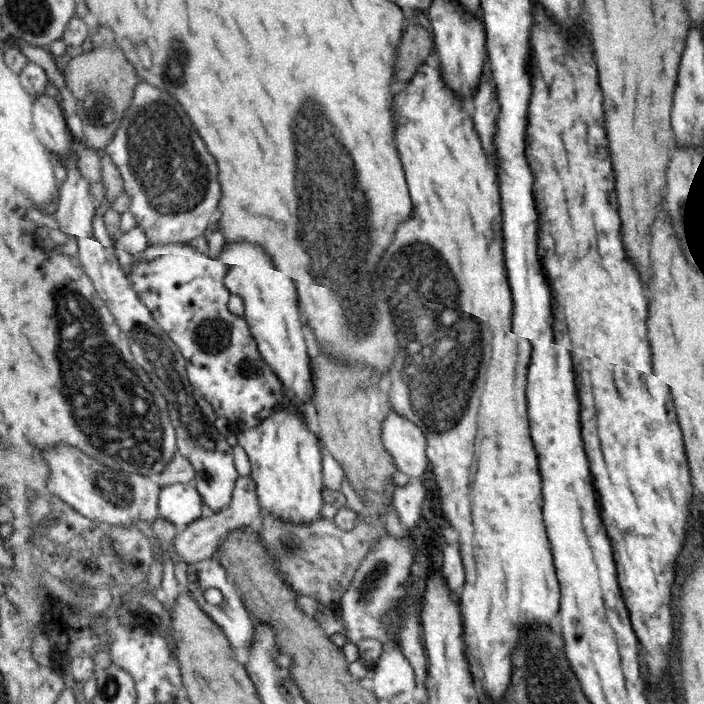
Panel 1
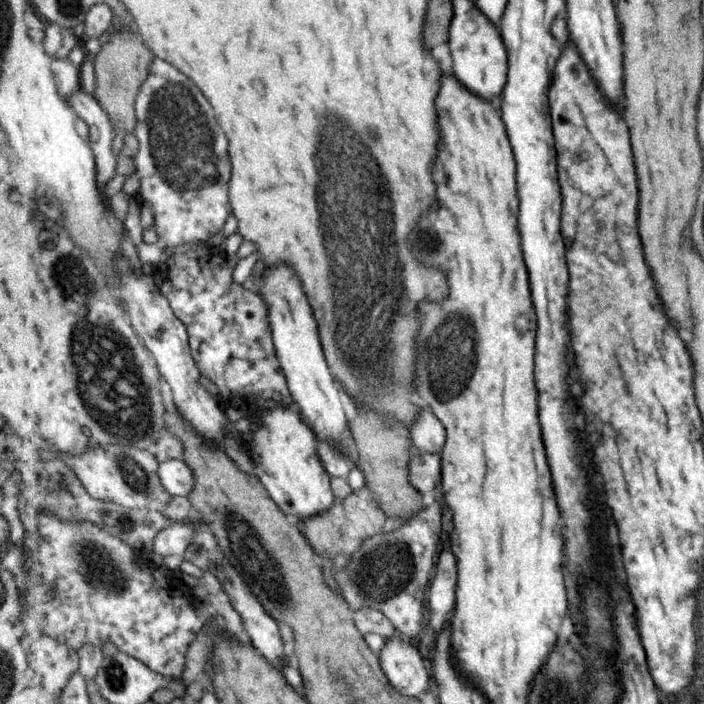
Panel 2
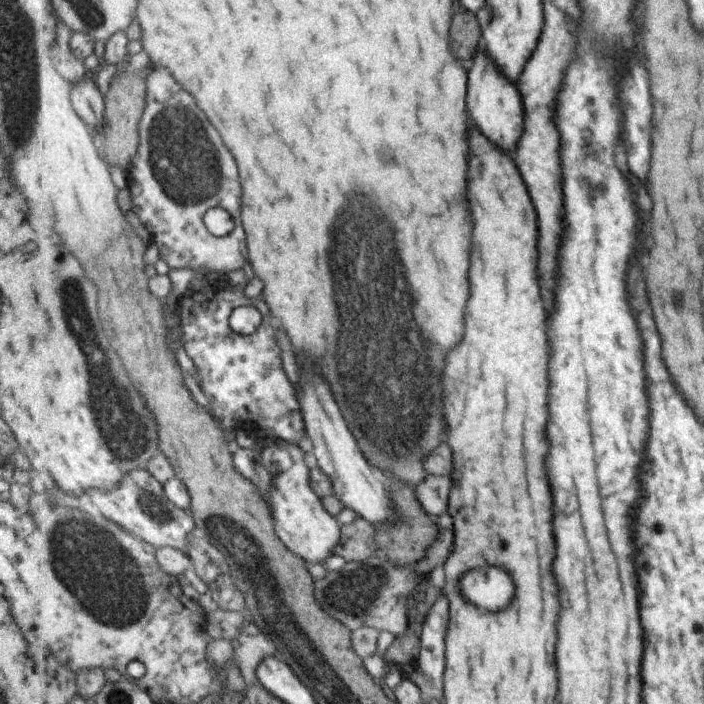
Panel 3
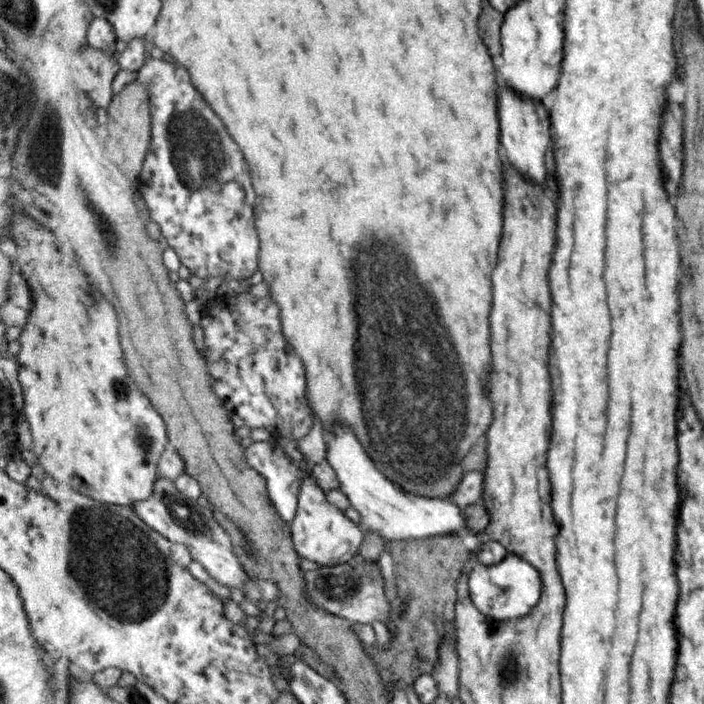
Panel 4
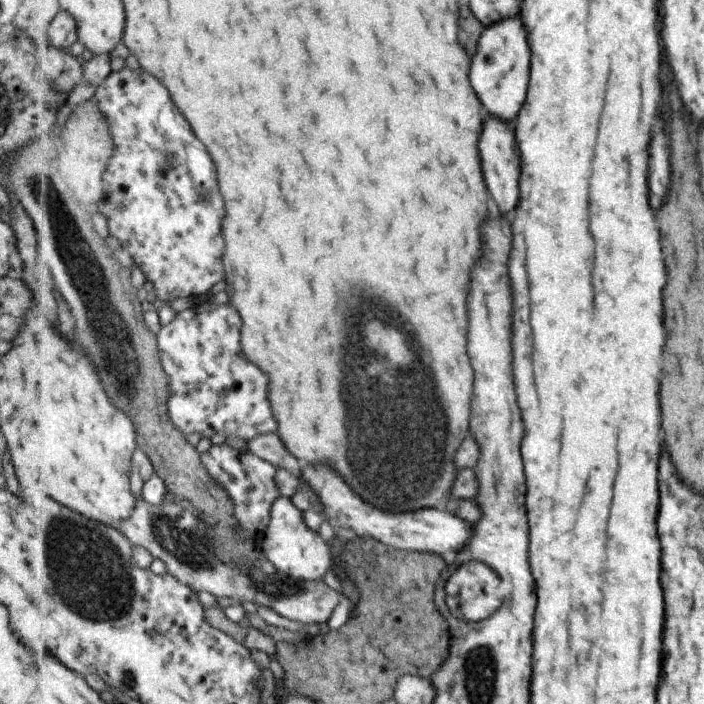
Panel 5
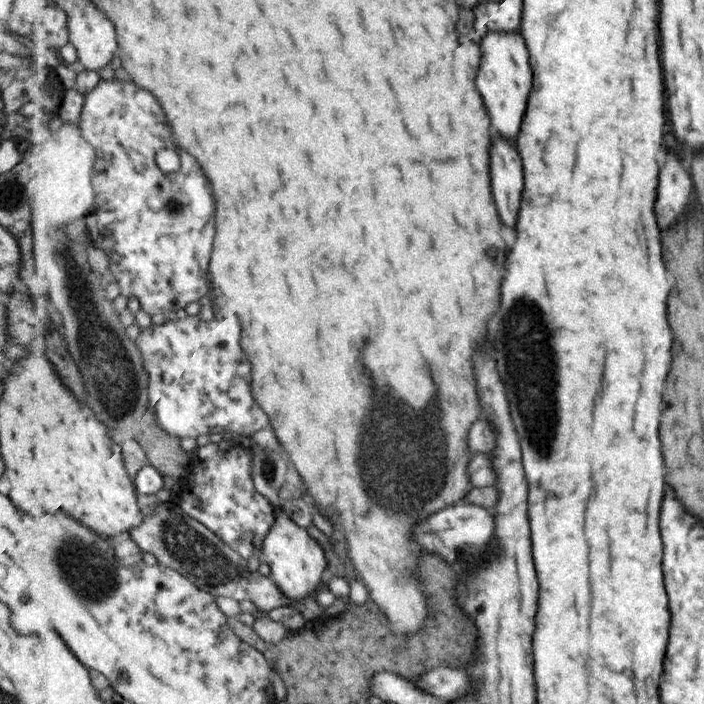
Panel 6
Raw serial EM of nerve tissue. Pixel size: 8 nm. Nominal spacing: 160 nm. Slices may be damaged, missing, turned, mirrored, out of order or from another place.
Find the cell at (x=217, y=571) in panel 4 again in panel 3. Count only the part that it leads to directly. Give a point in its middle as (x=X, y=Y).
(x=140, y=503)

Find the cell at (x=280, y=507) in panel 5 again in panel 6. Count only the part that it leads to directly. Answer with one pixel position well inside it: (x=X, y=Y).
(x=297, y=561)

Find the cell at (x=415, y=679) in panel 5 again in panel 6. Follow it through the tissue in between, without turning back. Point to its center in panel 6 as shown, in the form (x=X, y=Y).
(x=449, y=685)

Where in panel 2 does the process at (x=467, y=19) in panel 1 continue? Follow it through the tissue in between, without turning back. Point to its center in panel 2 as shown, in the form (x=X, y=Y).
(x=479, y=51)

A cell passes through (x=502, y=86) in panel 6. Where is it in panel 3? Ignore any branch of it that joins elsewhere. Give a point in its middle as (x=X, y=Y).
(x=512, y=22)

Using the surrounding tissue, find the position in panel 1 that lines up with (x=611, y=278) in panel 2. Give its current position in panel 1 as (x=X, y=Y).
(x=586, y=303)

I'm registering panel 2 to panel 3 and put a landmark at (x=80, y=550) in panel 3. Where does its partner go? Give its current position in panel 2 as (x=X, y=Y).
(x=72, y=535)

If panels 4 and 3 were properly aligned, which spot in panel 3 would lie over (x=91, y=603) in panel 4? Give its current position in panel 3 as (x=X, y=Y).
(x=69, y=608)

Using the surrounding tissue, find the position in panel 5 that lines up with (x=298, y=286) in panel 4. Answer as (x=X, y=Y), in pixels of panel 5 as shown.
(x=275, y=290)

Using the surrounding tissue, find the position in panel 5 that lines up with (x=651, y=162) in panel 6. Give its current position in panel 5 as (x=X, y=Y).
(x=647, y=166)

